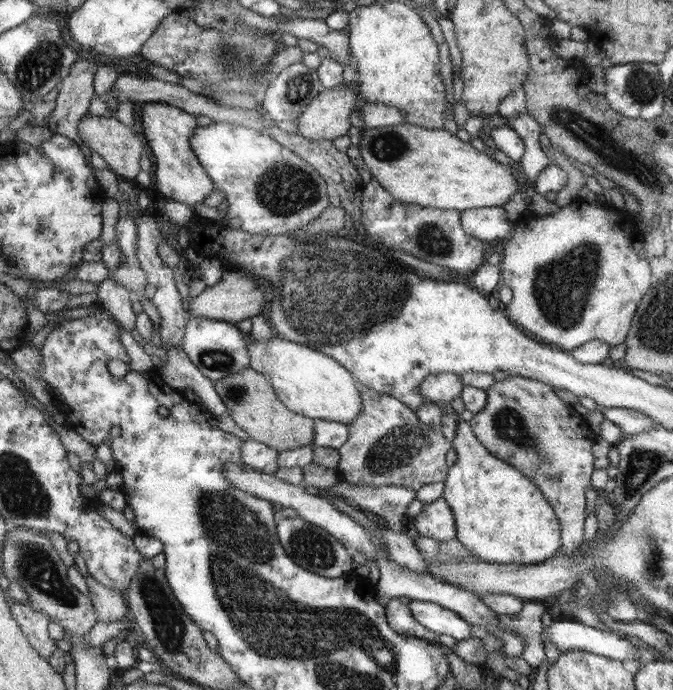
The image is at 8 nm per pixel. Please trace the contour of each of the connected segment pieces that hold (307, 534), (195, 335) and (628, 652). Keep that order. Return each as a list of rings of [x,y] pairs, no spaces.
[[[280,516],[277,534],[284,552],[290,555],[300,566],[315,571],[316,574],[324,575],[326,578],[338,578],[354,568],[355,562],[352,555],[334,535],[328,534],[319,526],[300,516],[297,518]]]
[[[190,316],[182,337],[182,350],[190,361],[210,380],[220,380],[242,369],[249,368],[249,335],[242,333],[237,324],[216,321],[209,318]]]
[[[559,620],[552,621],[550,626],[545,626],[543,630],[543,642],[552,641],[557,649],[562,651],[571,650],[583,650],[588,652],[593,652],[594,654],[601,654],[607,656],[608,658],[613,658],[624,662],[624,660],[634,660],[640,656],[640,651],[638,647],[634,647],[620,635],[616,633],[608,632],[605,630],[598,630],[582,624],[578,620]]]

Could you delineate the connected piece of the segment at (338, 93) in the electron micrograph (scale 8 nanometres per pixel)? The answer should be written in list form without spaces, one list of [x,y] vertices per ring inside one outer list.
[[[356,86],[326,88],[310,102],[297,122],[298,134],[308,139],[333,140],[350,128],[348,116],[363,101]]]

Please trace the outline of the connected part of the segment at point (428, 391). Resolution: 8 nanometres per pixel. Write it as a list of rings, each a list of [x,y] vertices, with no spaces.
[[[443,373],[428,376],[421,385],[425,402],[432,402],[448,406],[450,401],[460,397],[464,390],[461,375]]]

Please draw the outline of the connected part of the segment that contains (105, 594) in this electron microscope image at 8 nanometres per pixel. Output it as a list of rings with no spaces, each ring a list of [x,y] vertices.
[[[89,574],[85,579],[89,597],[92,598],[92,605],[99,615],[100,622],[118,622],[124,616],[129,616],[128,606],[122,594],[106,588]]]

